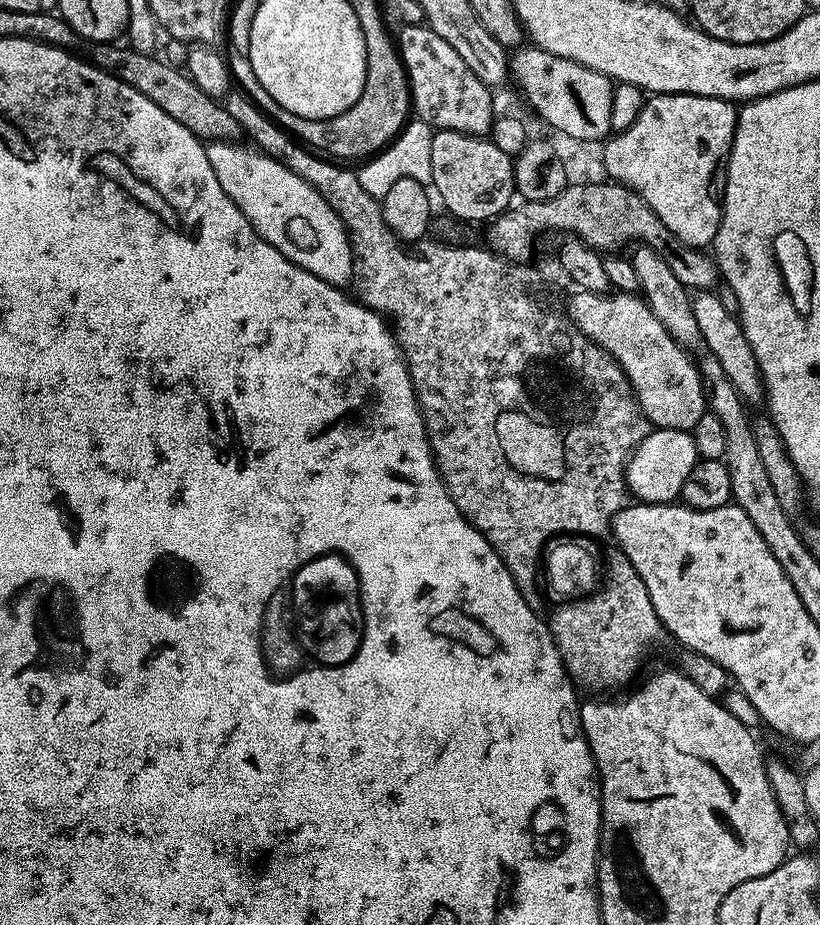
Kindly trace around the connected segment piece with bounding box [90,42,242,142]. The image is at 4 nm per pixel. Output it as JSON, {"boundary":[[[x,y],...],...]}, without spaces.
{"boundary":[[[96,42],[91,45],[92,56],[91,63],[104,71],[112,73],[122,82],[134,86],[154,106],[162,106],[174,122],[182,122],[186,130],[190,130],[194,135],[199,136],[205,142],[213,140],[227,140],[236,142],[241,139],[242,133],[238,122],[230,118],[230,114],[213,97],[205,95],[202,90],[192,81],[192,77],[187,71],[178,71],[168,65],[159,55],[140,52],[137,48],[123,46],[119,48],[116,42]]]}

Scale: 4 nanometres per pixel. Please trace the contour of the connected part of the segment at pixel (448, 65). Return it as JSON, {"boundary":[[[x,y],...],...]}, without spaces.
{"boundary":[[[406,26],[400,32],[398,51],[408,74],[415,115],[436,130],[445,128],[451,132],[465,132],[467,136],[487,137],[494,121],[493,89],[480,81],[474,70],[462,62],[462,57],[428,27]]]}

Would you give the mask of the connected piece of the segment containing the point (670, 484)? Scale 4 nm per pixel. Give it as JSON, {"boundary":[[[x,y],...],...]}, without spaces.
{"boundary":[[[653,427],[628,458],[624,469],[626,487],[637,501],[671,504],[679,497],[697,462],[696,443],[691,432]]]}

